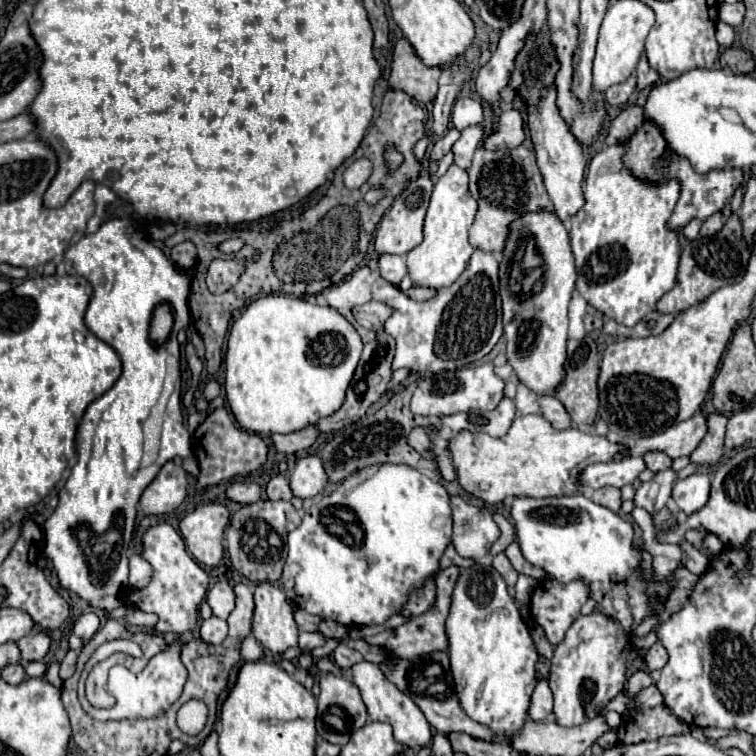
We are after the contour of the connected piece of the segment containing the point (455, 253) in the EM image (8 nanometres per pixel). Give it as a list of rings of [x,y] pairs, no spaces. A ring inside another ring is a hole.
[[[452,164],[448,172],[434,184],[430,206],[424,220],[424,242],[408,252],[408,276],[414,286],[424,288],[444,288],[452,286],[456,278],[466,270],[468,258],[474,248],[468,242],[468,230],[476,216],[476,200],[468,192],[468,174],[466,170]]]

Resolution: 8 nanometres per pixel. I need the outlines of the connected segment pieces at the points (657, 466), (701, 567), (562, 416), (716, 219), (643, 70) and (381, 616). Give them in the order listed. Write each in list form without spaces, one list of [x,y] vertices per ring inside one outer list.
[[[648,452],[648,454],[644,454],[644,460],[646,460],[648,470],[652,470],[652,472],[662,472],[662,470],[670,468],[670,464],[672,464],[672,460],[664,452]]]
[[[682,540],[678,546],[682,548],[682,564],[684,564],[692,574],[700,576],[700,574],[706,570],[706,566],[708,566],[708,558],[706,558],[698,548],[694,548],[690,542],[686,542],[686,540]]]
[[[544,394],[538,396],[538,406],[540,406],[540,414],[558,430],[562,428],[570,428],[570,416],[566,412],[566,408],[562,406],[562,402],[558,398],[554,398],[552,394]]]
[[[716,212],[716,214],[712,214],[710,218],[704,220],[702,230],[700,230],[700,236],[712,236],[712,234],[716,234],[722,226],[724,226],[724,214],[722,214],[722,212]]]
[[[642,56],[636,66],[636,90],[648,90],[660,82],[660,76],[648,66],[648,60]]]
[[[376,464],[358,470],[354,476],[348,480],[342,480],[342,484],[328,496],[322,498],[322,502],[314,504],[308,514],[304,514],[302,524],[288,534],[288,556],[284,562],[284,572],[282,572],[282,588],[286,596],[304,608],[308,614],[316,614],[320,618],[332,618],[344,626],[374,626],[374,624],[384,624],[388,616],[400,612],[404,602],[408,600],[408,594],[424,584],[426,578],[430,578],[434,572],[438,572],[438,562],[440,556],[444,554],[446,546],[450,544],[452,538],[452,510],[450,510],[450,496],[444,490],[442,484],[432,482],[428,476],[424,476],[420,470],[408,466],[408,464]]]

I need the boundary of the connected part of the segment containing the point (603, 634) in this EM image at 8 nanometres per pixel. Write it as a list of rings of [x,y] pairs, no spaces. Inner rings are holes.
[[[598,610],[576,618],[576,622],[566,632],[564,642],[554,650],[552,670],[548,678],[554,694],[554,716],[560,726],[578,726],[588,722],[590,718],[596,716],[596,712],[600,712],[604,704],[612,700],[612,696],[618,696],[624,690],[628,652],[630,652],[630,634],[620,626],[620,622],[600,614]]]

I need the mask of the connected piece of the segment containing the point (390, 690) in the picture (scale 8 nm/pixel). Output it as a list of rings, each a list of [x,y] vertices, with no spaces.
[[[360,662],[356,666],[350,668],[352,674],[352,682],[356,684],[356,688],[360,690],[360,696],[368,708],[368,716],[376,722],[388,722],[394,728],[394,738],[410,748],[418,748],[418,746],[426,746],[432,740],[432,730],[430,724],[426,722],[422,710],[406,696],[402,694],[396,684],[392,684],[388,678],[384,678],[384,672],[380,670],[380,666],[372,664],[372,662]]]

